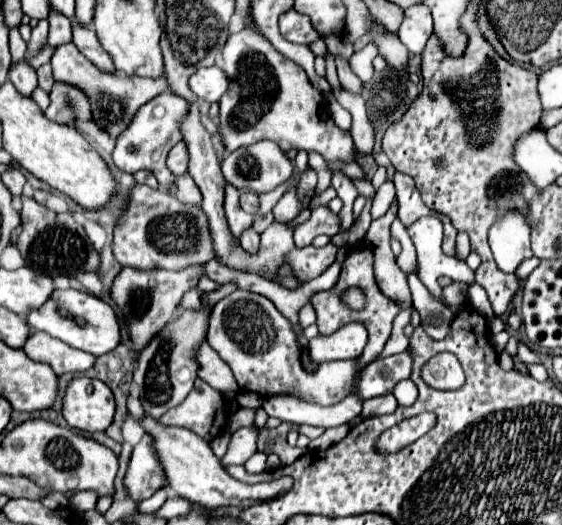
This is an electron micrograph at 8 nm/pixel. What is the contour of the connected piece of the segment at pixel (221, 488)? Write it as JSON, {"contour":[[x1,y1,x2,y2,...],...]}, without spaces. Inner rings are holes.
{"contour":[[144,416,140,420,140,426,144,428,146,434,152,436,152,448,154,448,158,460,160,460,160,466,164,468,168,486,178,496,182,496,182,498,186,498,190,502,198,502,198,504,202,504,206,508,248,506,248,498,270,500,274,496,280,496,280,494,288,492,288,488,293,484,293,480,290,480,288,476,272,480,272,482,254,484,254,486,242,484,242,482,234,480,232,476,228,476,228,472,222,468,220,460,210,450,208,442,202,440,200,436,196,436,192,430,180,428,180,426,164,426,152,416]]}

